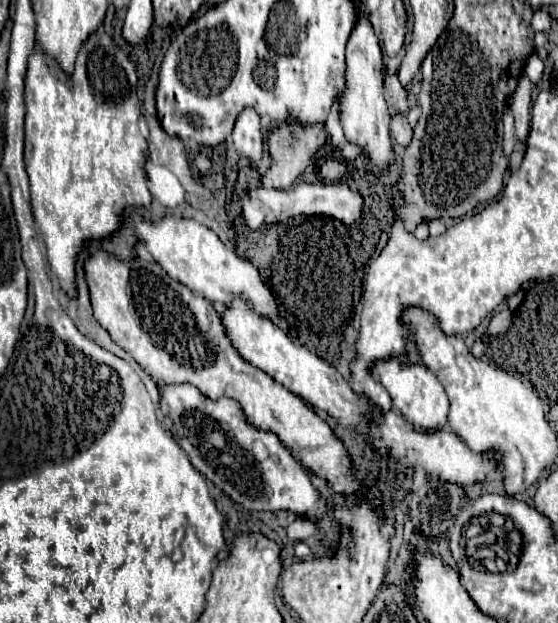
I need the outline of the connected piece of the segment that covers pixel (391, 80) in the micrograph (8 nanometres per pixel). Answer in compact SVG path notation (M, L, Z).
M391 73L385 77L385 101L389 105L391 115L407 115L407 111L409 111L407 93L401 87L399 79Z

